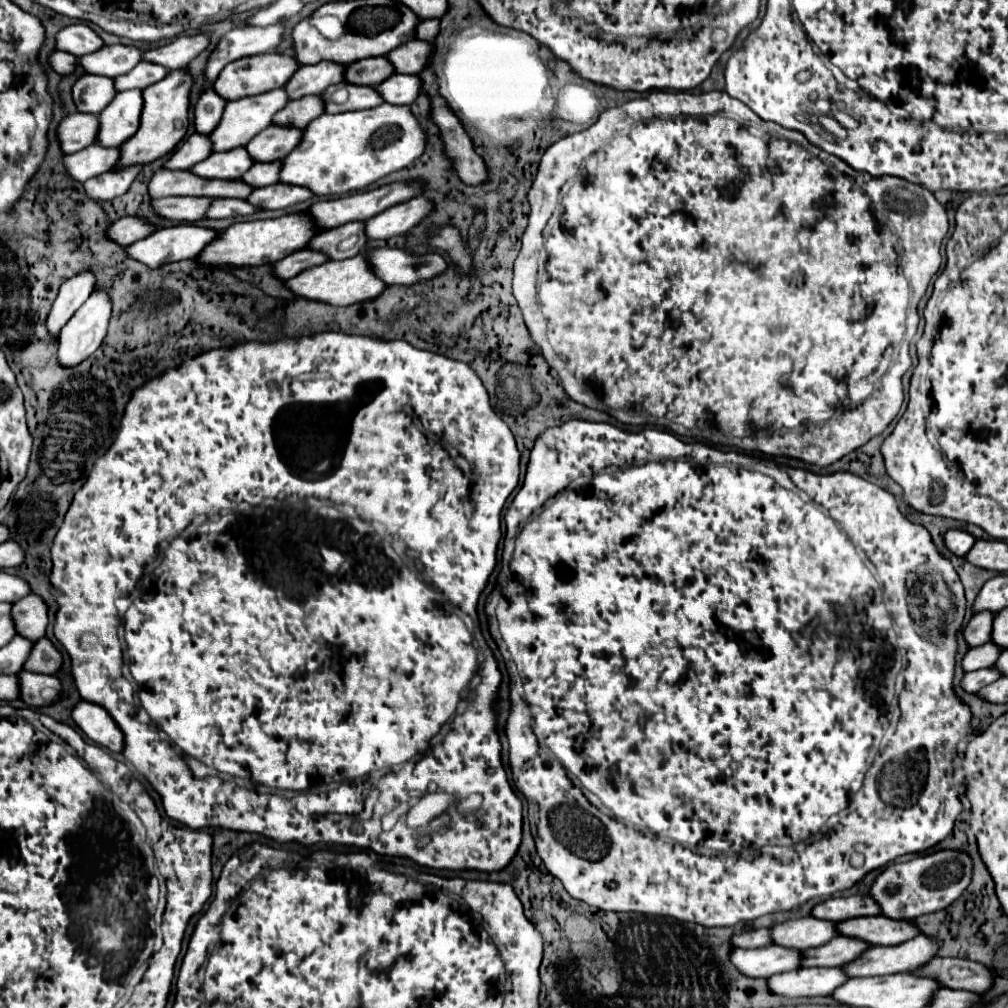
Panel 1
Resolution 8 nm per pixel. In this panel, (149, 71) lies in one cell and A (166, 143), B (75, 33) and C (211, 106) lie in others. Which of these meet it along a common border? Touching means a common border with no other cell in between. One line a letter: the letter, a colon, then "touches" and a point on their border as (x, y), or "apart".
A: touches (156, 81)
B: apart
C: apart

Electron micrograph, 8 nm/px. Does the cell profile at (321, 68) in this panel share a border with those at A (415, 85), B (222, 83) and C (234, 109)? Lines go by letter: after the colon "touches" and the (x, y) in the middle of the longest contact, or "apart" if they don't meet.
A: apart
B: touches (292, 75)
C: touches (287, 92)

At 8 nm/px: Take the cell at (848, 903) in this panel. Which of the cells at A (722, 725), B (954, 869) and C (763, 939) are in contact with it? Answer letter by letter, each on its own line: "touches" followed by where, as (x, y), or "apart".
A: touches (832, 896)
B: touches (876, 901)
C: apart

